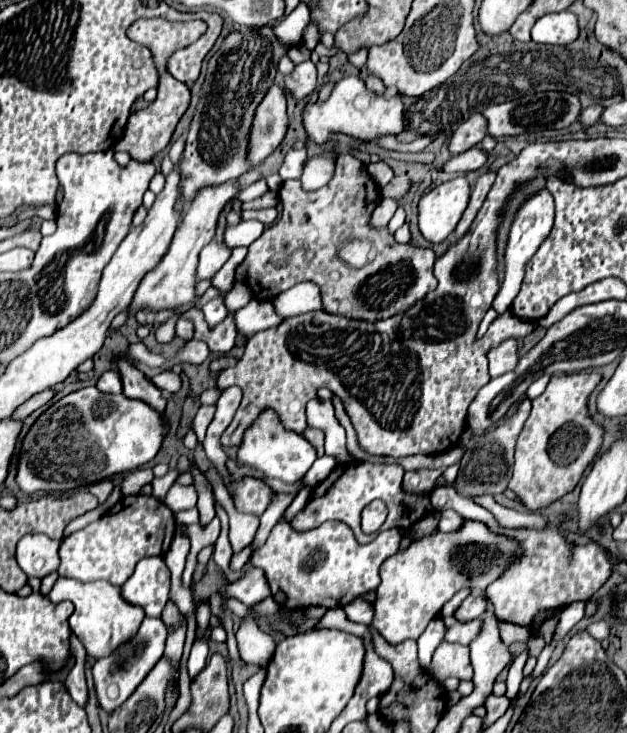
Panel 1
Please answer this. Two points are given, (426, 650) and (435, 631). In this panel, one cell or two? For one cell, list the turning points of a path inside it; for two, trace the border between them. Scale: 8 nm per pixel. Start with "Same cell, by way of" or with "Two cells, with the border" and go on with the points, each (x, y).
Same cell, by way of (429, 641)

